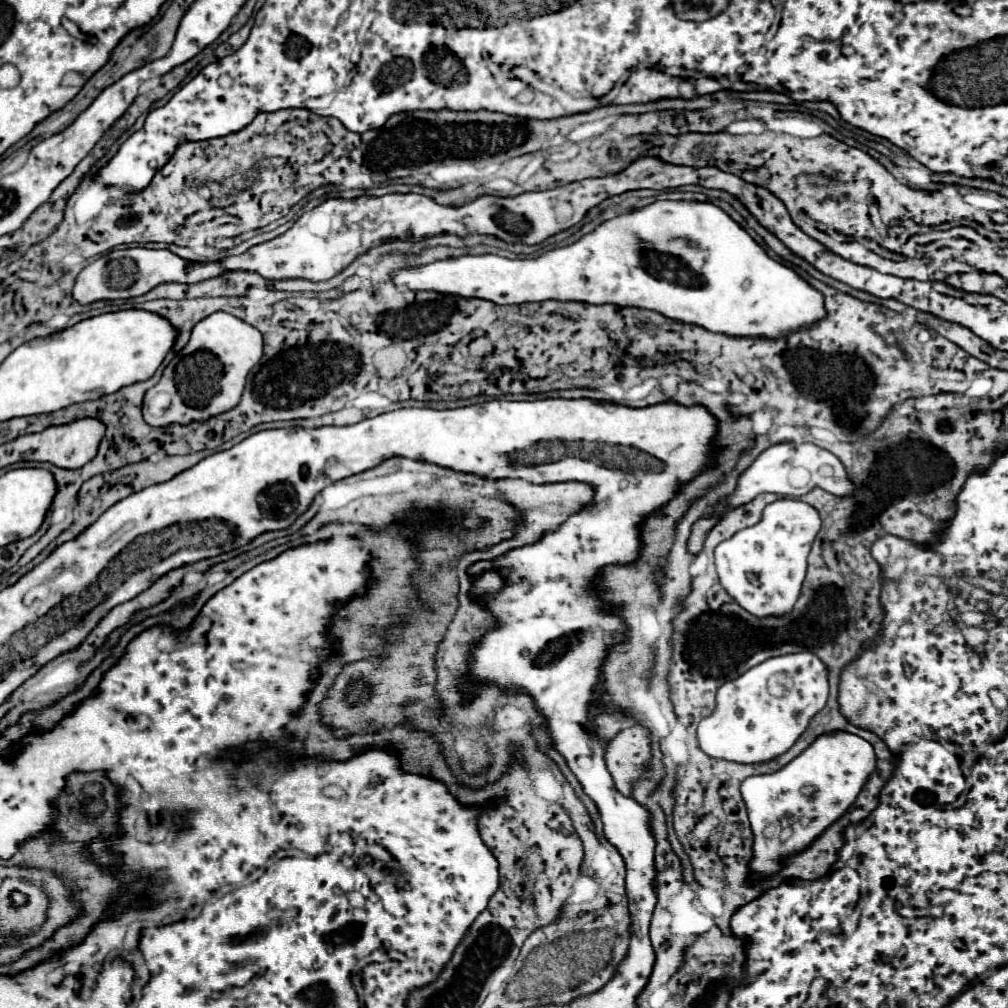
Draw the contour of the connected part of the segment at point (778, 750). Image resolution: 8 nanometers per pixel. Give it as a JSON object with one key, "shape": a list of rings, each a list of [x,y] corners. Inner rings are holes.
{"shape":[[[812,651],[766,659],[718,689],[716,711],[712,713],[712,717],[701,720],[697,729],[700,749],[710,757],[726,759],[734,763],[746,763],[746,765],[772,761],[782,753],[786,753],[796,743],[796,739],[804,733],[810,719],[826,705],[828,691],[830,691],[828,667]]]}

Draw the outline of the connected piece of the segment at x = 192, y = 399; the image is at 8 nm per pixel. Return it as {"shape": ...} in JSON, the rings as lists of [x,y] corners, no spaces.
{"shape":[[[224,311],[208,315],[192,329],[190,343],[170,361],[160,383],[146,393],[142,405],[144,421],[152,427],[168,427],[172,423],[188,425],[234,409],[244,393],[246,377],[260,357],[262,335],[258,329]]]}

